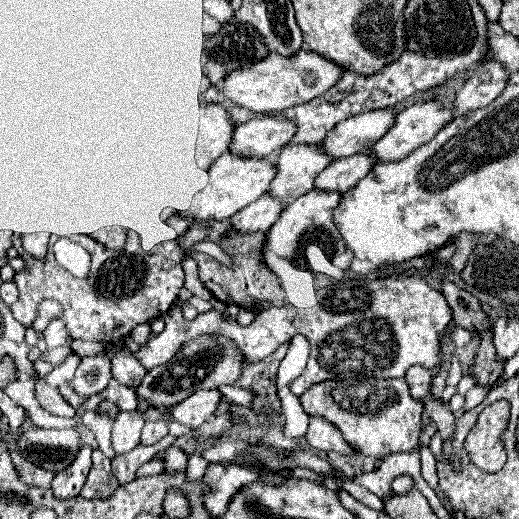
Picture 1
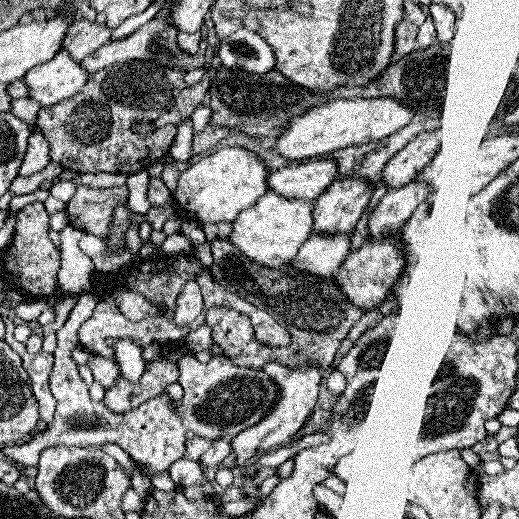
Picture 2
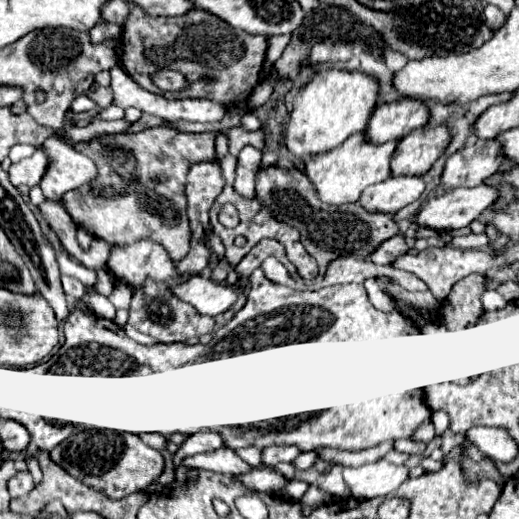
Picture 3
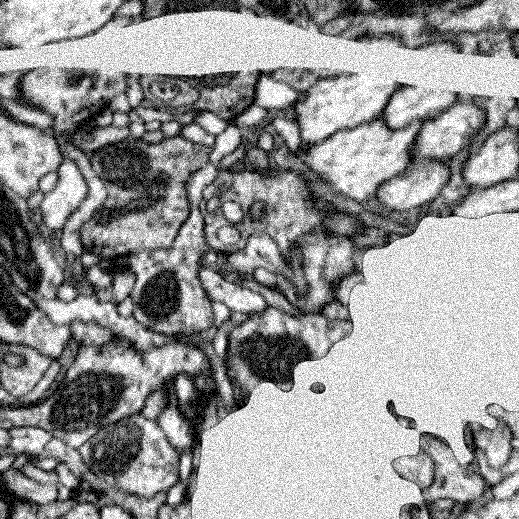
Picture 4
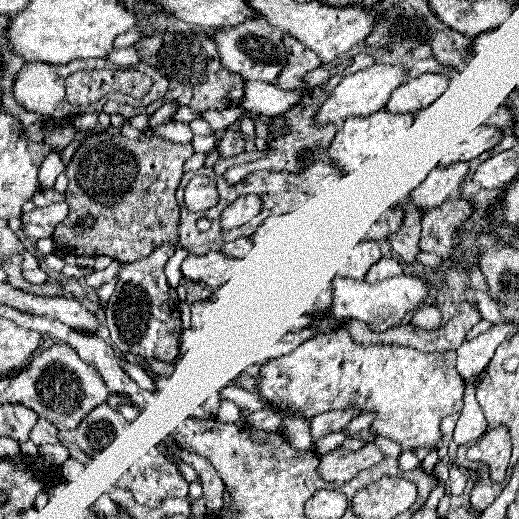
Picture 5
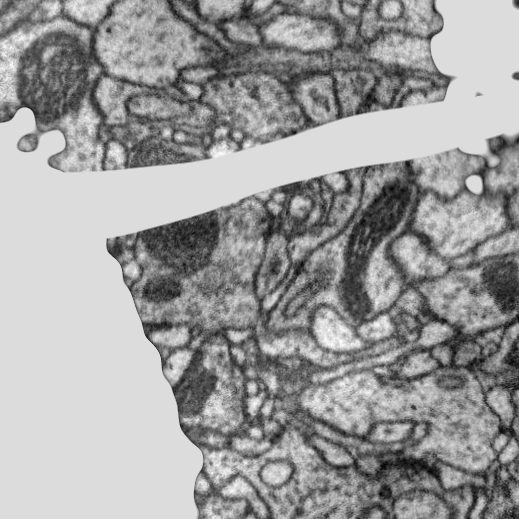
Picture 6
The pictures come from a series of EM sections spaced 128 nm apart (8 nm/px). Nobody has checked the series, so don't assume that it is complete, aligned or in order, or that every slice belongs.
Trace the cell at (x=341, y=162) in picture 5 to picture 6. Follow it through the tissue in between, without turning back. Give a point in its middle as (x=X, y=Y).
(x=453, y=229)

